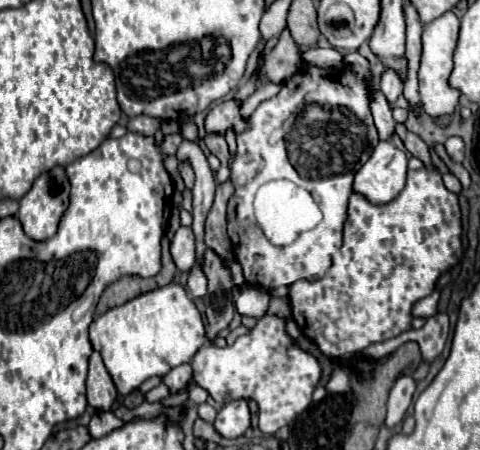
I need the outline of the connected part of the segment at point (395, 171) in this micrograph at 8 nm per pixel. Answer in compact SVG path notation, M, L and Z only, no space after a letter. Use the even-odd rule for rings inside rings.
M381 140L371 158L355 174L353 190L373 204L391 202L405 188L407 156L393 142Z

